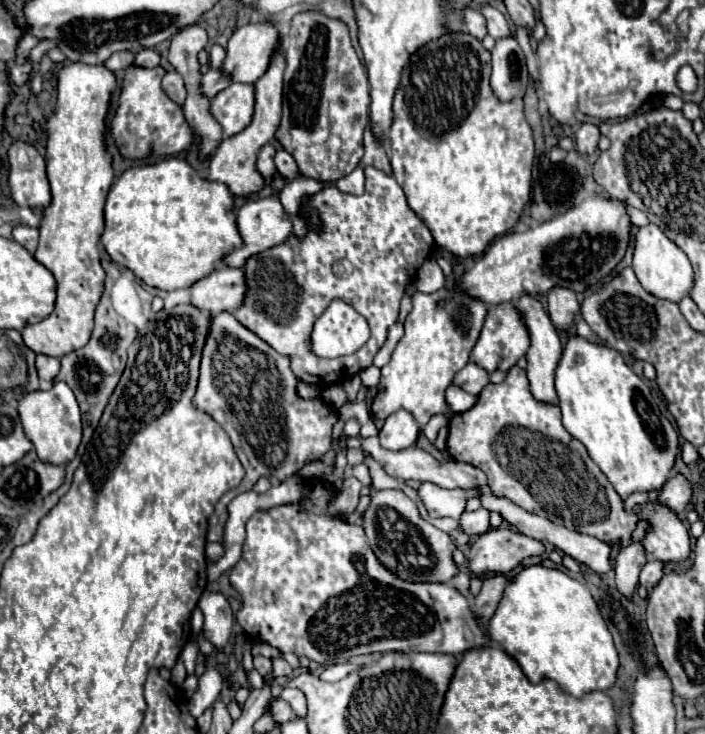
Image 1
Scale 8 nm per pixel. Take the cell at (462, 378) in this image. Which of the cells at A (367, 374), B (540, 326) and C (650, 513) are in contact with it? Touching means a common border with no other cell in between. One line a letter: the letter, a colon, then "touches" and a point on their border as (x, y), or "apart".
A: apart
B: apart
C: touches (482, 388)

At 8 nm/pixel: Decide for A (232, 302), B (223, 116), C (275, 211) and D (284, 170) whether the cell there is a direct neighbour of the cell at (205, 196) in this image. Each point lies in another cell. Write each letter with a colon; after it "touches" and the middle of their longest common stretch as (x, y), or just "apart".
A: touches (206, 276)
B: apart
C: touches (240, 236)
D: apart

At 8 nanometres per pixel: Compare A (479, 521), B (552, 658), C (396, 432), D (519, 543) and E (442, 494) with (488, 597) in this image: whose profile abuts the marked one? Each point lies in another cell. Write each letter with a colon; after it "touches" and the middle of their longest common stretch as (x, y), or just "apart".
A: apart
B: touches (500, 600)
C: apart
D: touches (498, 572)
E: apart

